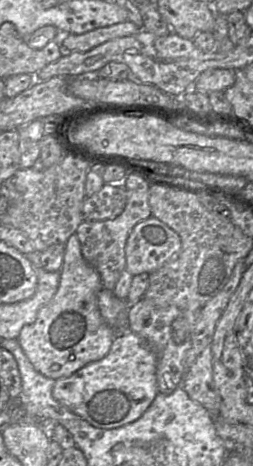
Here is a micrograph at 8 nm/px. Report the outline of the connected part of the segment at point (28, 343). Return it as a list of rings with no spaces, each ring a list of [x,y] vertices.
[[[71,235],[65,243],[56,293],[39,309],[35,322],[25,325],[17,338],[28,360],[43,376],[53,380],[69,377],[108,354],[116,332],[105,322],[99,310],[98,294],[103,288],[99,273],[82,255],[77,235]]]

